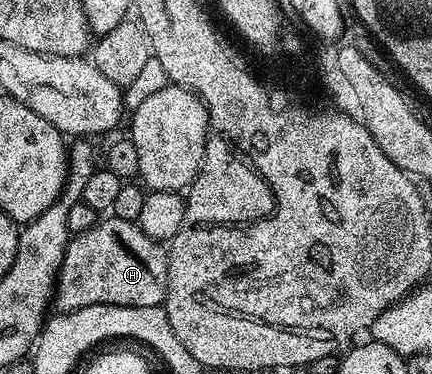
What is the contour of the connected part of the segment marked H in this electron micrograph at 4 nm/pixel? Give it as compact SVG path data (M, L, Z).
M105 217L96 227L76 232L70 238L63 265L57 274L55 303L62 312L78 311L87 305L131 305L159 307L167 289L166 248L143 233L136 223Z

